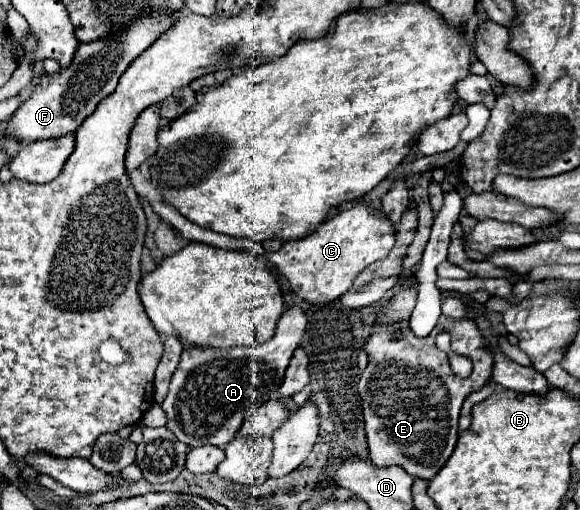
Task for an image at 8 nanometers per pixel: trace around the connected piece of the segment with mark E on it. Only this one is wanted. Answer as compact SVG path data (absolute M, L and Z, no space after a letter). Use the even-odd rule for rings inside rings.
M440 315L438 325L426 337L416 337L410 325L382 325L376 321L374 333L362 349L368 355L368 367L360 375L358 393L362 399L370 461L380 467L400 465L412 477L430 481L454 451L458 415L464 399L492 377L492 351L484 345L484 337L474 321L458 321L444 315ZM442 329L452 335L452 351L474 363L468 379L456 377L450 369L448 355L436 347L434 337Z

